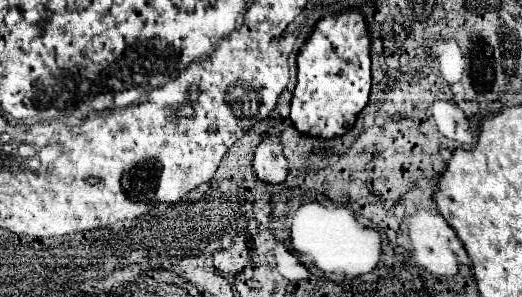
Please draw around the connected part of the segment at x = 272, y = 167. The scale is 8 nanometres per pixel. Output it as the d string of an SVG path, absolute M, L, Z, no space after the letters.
M269 136L267 140L263 140L257 146L253 168L259 180L263 180L265 184L283 184L285 182L289 164L283 156L283 146L279 144L277 136Z

